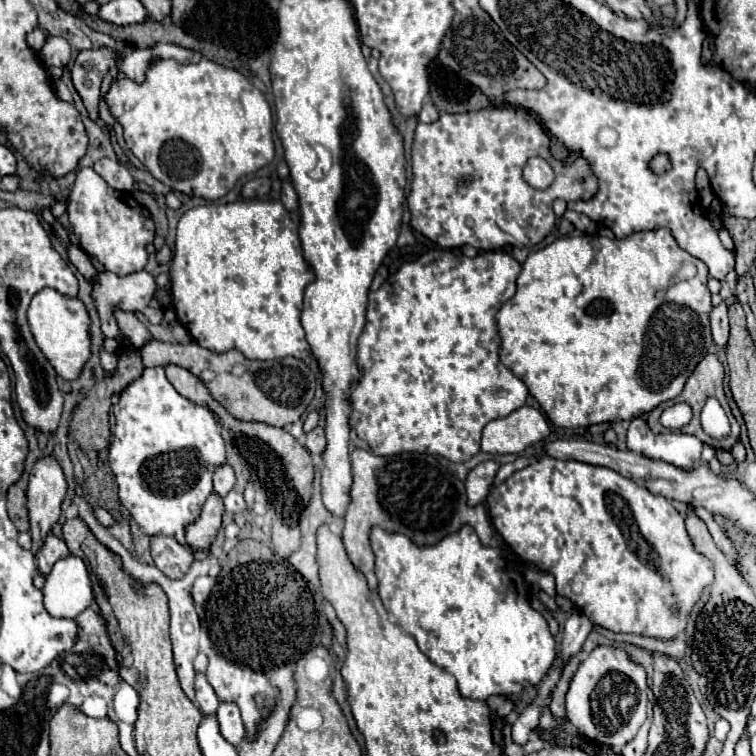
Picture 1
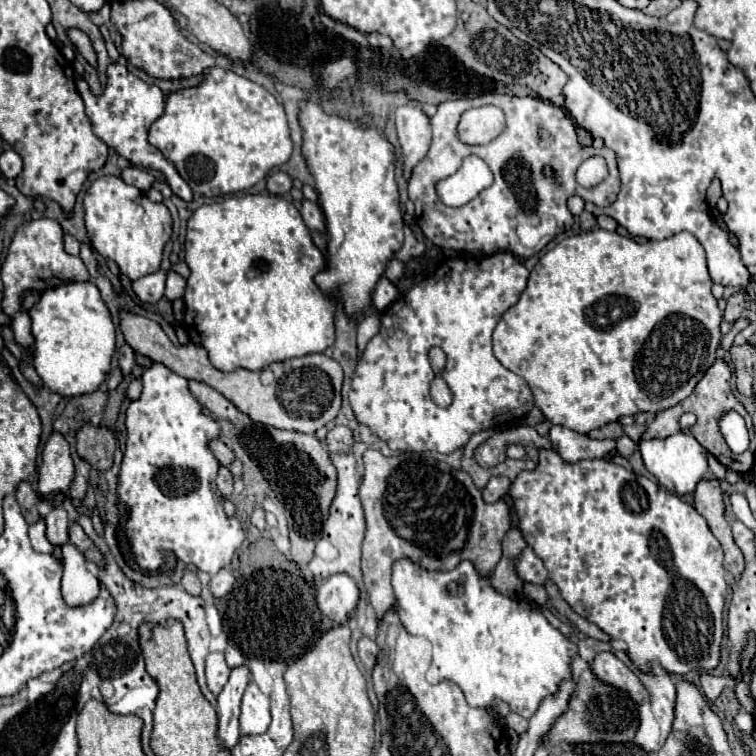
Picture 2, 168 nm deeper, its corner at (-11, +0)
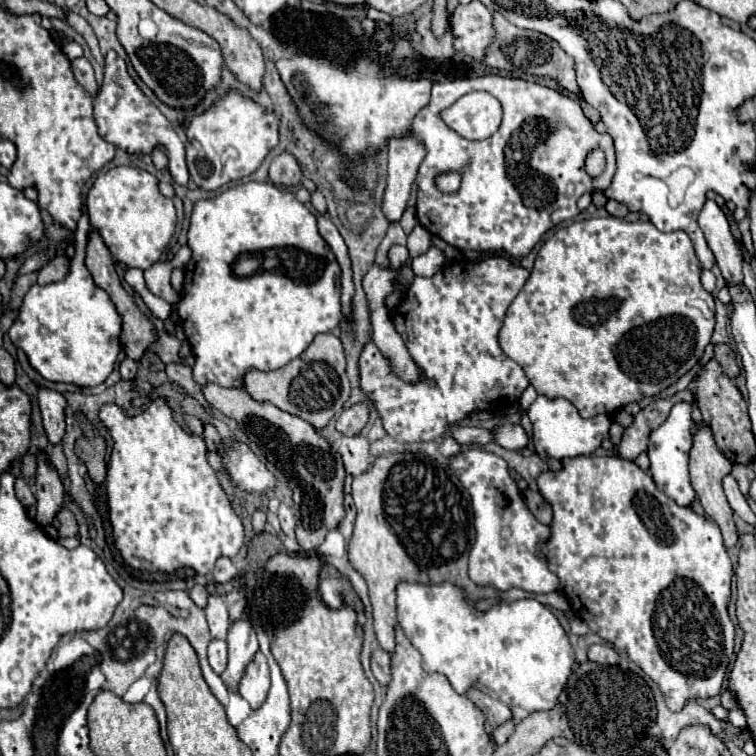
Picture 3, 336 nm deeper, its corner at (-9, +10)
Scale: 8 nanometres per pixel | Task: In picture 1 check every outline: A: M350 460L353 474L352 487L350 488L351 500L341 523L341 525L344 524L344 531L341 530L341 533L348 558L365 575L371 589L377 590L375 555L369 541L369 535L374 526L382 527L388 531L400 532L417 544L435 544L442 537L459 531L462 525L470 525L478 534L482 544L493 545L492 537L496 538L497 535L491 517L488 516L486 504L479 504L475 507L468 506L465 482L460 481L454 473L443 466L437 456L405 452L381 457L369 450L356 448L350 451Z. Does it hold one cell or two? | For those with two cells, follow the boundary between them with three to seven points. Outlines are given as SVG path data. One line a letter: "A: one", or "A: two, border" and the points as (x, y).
A: one

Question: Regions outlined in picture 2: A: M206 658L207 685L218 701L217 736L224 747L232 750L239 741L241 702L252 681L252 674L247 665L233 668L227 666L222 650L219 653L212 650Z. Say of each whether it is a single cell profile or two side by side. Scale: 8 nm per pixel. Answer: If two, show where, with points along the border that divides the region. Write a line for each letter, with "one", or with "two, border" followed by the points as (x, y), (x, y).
A: two, border (230, 668), (228, 678), (218, 692), (218, 696)

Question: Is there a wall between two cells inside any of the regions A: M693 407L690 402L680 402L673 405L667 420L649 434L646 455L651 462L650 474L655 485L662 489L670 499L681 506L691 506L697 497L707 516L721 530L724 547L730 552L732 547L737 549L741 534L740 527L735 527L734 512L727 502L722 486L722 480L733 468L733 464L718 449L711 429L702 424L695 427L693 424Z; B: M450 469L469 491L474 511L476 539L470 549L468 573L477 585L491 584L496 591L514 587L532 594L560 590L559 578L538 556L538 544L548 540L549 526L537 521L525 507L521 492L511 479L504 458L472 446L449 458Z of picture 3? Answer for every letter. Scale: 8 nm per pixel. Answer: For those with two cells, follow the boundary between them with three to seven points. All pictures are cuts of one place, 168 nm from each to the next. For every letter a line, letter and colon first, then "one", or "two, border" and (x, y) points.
A: two, border (695, 427), (692, 444), (688, 448), (687, 470), (689, 482), (696, 496)
B: one

